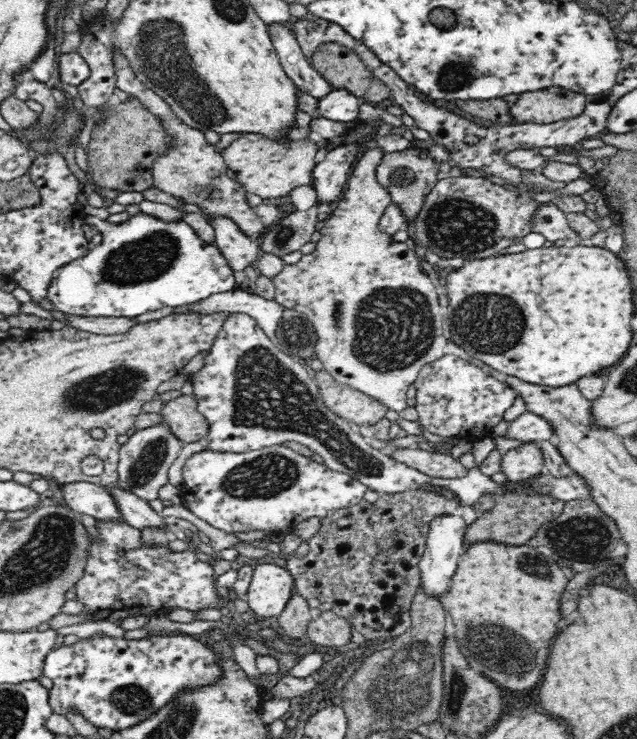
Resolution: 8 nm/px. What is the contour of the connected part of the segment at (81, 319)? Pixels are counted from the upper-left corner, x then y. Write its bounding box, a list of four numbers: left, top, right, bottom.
[66,314,137,335]

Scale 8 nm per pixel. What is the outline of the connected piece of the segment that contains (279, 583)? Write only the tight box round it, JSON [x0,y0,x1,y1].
[247,564,295,619]

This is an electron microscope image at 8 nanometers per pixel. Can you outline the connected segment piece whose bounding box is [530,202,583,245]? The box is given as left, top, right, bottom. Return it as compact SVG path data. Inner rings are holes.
M552 202L540 203L531 220L532 233L544 236L547 245L551 245L557 240L568 240L570 245L580 245L583 240L569 226L565 212Z

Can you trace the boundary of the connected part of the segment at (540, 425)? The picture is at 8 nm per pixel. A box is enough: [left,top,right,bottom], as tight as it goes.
[504,411,554,442]

